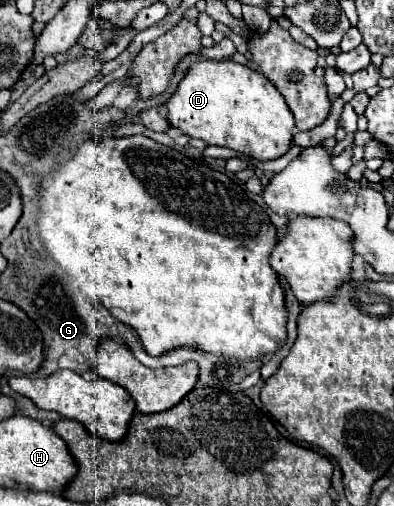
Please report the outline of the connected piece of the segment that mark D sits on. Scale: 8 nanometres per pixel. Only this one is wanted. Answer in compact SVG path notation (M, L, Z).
M232 60L194 62L166 102L166 110L170 126L180 128L186 136L242 152L256 160L282 156L294 136L294 116L274 84L260 70Z

